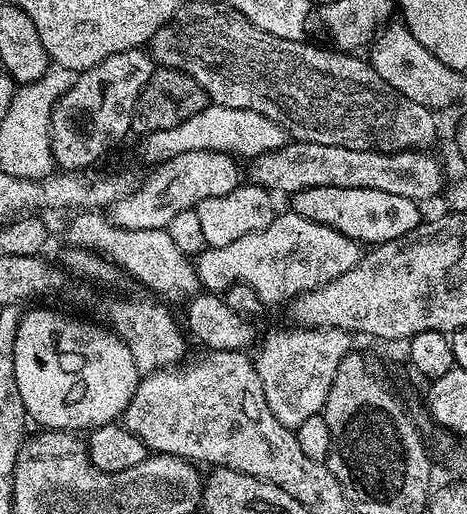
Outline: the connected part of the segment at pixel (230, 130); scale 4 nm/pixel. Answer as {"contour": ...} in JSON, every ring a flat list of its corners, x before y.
{"contour":[[210,104,198,112,198,116,190,116,190,120,174,124,174,128,143,135,140,154,151,164,165,162,182,152,222,152,237,160,251,160,266,152,274,152,289,141,282,126,260,112]]}

